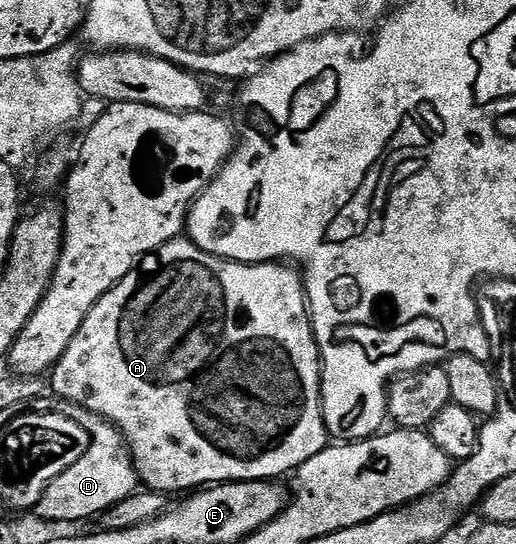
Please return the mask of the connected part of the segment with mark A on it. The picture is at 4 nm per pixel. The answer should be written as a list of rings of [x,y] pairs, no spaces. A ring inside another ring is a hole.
[[[188,237],[164,243],[157,251],[145,256],[87,313],[79,333],[67,345],[63,357],[51,372],[51,391],[61,399],[82,404],[102,420],[109,420],[123,434],[132,451],[140,482],[150,491],[193,493],[219,483],[252,483],[277,481],[280,475],[296,472],[303,461],[311,461],[330,442],[325,428],[325,411],[321,408],[321,349],[313,336],[311,311],[307,306],[302,276],[284,262],[237,263],[220,259],[194,245]]]

